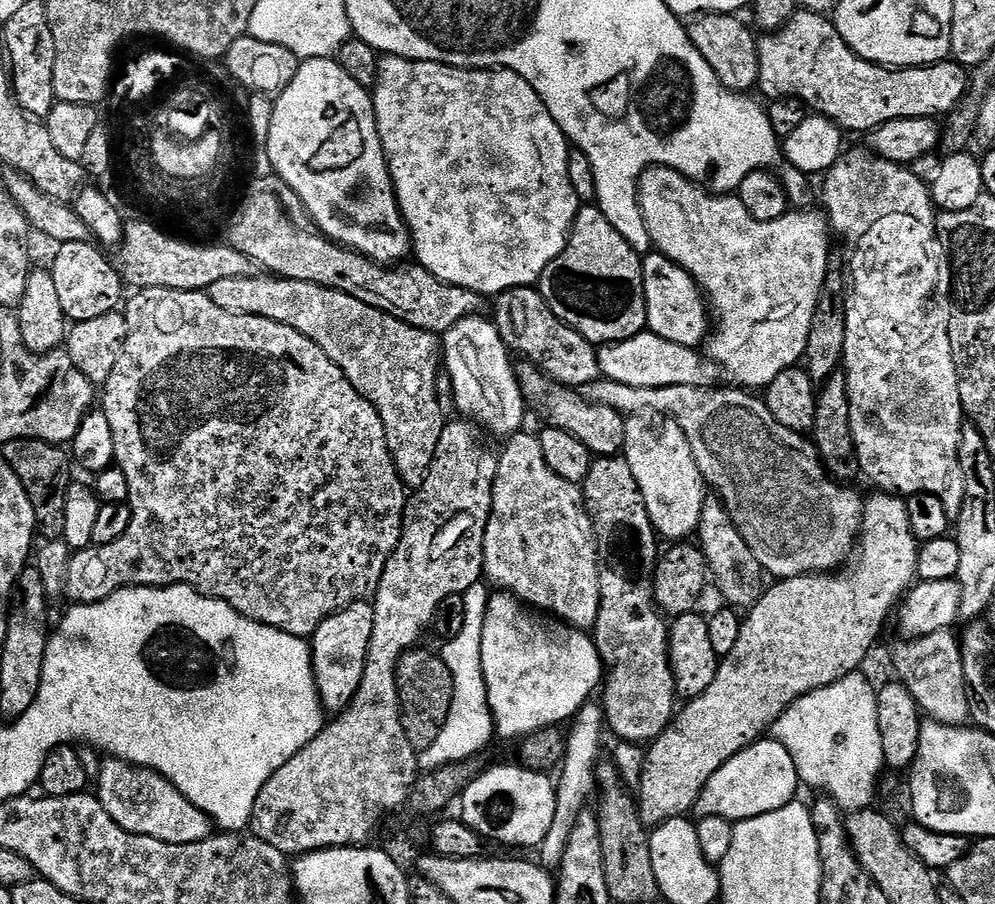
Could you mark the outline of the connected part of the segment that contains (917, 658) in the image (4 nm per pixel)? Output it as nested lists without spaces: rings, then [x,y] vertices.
[[[951,631],[935,632],[929,636],[905,639],[892,656],[892,668],[896,671],[895,679],[910,690],[914,702],[927,719],[958,728],[967,725],[971,716],[973,719],[974,704],[962,666],[960,641],[952,635]]]

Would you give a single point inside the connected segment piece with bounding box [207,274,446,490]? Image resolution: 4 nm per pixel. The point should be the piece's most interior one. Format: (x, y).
(395, 366)

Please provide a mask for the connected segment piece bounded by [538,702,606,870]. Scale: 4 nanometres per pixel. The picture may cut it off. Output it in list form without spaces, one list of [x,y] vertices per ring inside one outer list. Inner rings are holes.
[[[589,702],[576,711],[567,729],[568,745],[564,755],[564,763],[558,769],[556,789],[556,805],[554,806],[554,822],[550,822],[550,830],[546,830],[546,838],[538,846],[538,863],[541,868],[559,869],[562,854],[566,854],[566,842],[570,842],[570,830],[574,822],[578,822],[578,814],[589,807],[596,792],[596,766],[602,759],[600,743],[606,737],[606,721],[604,710],[599,703]],[[572,727],[572,729],[570,728]],[[592,796],[592,797],[591,797]],[[588,799],[589,804],[588,804]]]

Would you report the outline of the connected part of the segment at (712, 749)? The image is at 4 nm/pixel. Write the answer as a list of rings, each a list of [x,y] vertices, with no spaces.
[[[879,490],[873,491],[873,493],[872,497],[867,497],[864,500],[864,521],[860,524],[858,543],[847,563],[835,574],[795,576],[789,580],[777,579],[773,583],[776,584],[773,588],[772,585],[765,587],[762,599],[754,607],[749,609],[745,618],[741,621],[737,645],[734,646],[734,649],[730,650],[730,654],[721,659],[719,669],[709,689],[704,690],[703,694],[698,698],[689,701],[683,707],[685,709],[683,710],[682,708],[673,717],[667,729],[656,740],[651,741],[647,745],[646,751],[648,751],[648,757],[645,758],[644,769],[640,772],[640,792],[638,791],[640,817],[645,826],[655,826],[667,820],[678,818],[679,816],[687,817],[695,809],[698,798],[706,786],[706,782],[710,782],[710,778],[714,778],[714,774],[718,770],[722,770],[722,766],[726,766],[726,762],[730,762],[730,758],[734,758],[734,754],[746,750],[749,745],[755,744],[761,739],[771,729],[772,725],[775,724],[780,715],[795,700],[802,698],[806,694],[810,694],[814,690],[830,686],[834,682],[846,678],[852,672],[861,671],[862,665],[860,663],[871,654],[872,647],[875,646],[876,639],[879,638],[880,631],[883,630],[884,623],[888,620],[888,615],[891,612],[893,615],[894,609],[903,601],[906,593],[911,589],[914,581],[917,579],[916,567],[918,566],[918,554],[916,553],[918,541],[914,538],[914,534],[910,530],[910,514],[908,513],[907,503],[896,494],[889,494]]]

